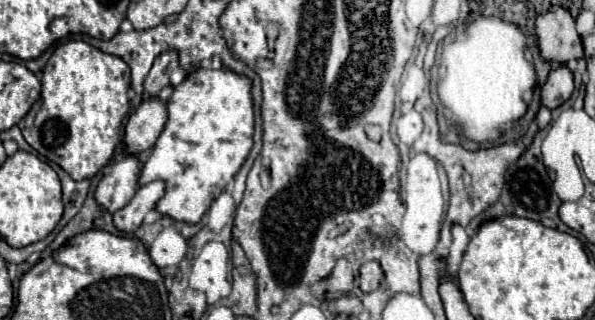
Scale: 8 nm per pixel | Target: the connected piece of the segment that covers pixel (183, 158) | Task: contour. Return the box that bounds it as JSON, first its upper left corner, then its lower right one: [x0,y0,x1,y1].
[139,67,253,225]

